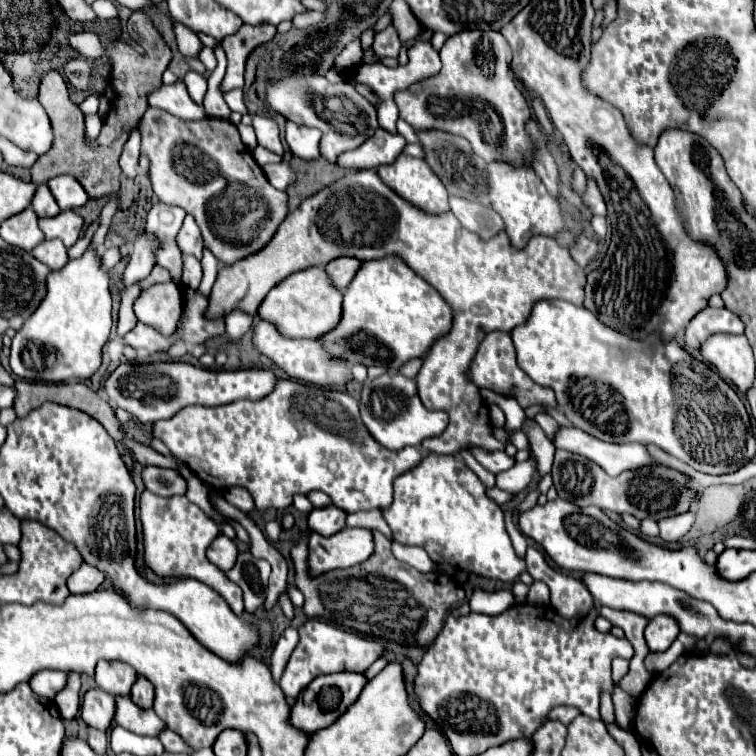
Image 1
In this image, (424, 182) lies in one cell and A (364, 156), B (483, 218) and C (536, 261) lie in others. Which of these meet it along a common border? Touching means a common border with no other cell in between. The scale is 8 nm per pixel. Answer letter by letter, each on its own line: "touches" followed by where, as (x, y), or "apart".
A: touches (390, 162)
B: touches (448, 203)
C: touches (406, 198)

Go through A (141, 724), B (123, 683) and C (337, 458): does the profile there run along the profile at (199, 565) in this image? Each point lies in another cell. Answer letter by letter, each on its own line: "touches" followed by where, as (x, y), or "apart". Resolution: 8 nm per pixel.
A: apart
B: apart
C: apart

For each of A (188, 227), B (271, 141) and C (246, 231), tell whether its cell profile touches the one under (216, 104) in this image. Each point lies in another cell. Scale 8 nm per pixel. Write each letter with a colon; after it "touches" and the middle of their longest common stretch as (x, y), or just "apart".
A: apart
B: apart
C: touches (217, 117)

